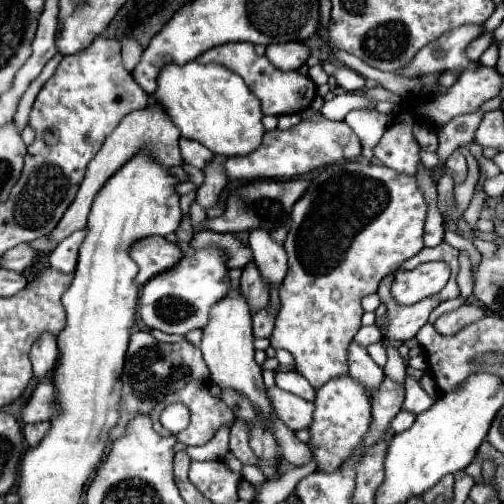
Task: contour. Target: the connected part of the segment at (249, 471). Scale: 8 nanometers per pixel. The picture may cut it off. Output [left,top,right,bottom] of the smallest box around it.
[241,465,266,486]

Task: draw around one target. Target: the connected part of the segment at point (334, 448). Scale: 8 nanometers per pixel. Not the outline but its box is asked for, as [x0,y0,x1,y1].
[308,376,372,472]

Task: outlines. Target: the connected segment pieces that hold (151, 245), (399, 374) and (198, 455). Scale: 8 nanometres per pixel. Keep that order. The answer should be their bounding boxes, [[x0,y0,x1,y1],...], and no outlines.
[[130,236,184,286],[384,348,406,386],[186,428,230,460]]

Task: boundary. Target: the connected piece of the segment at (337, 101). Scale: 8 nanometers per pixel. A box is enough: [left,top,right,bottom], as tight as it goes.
[322,92,376,120]

